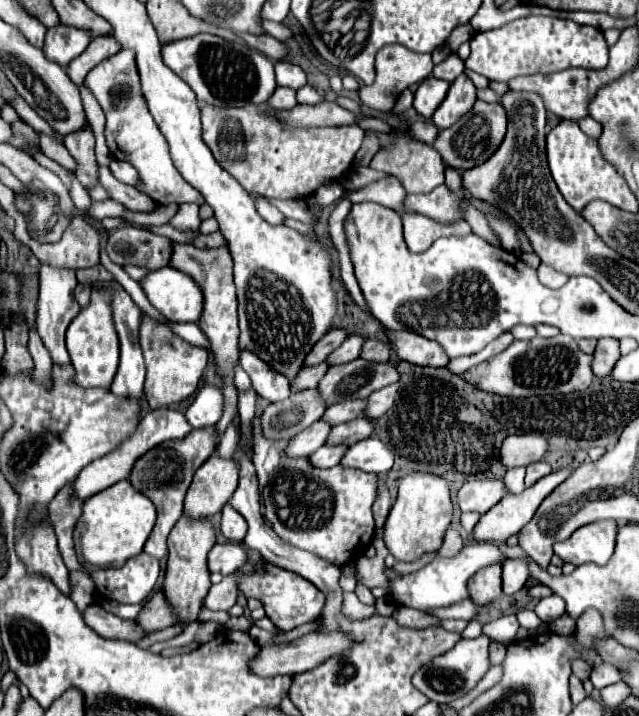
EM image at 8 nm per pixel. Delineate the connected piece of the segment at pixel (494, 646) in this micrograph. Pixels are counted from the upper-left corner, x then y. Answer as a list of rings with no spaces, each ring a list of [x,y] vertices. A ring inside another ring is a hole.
[[[495,641],[492,642],[489,648],[489,658],[492,666],[500,664],[501,655],[502,655],[502,662],[503,662],[506,656],[506,646]],[[499,649],[502,649],[502,654]]]

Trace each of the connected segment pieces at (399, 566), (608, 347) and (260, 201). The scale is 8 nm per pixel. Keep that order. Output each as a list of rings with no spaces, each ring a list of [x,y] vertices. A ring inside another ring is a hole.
[[[437,552],[424,554],[419,560],[412,563],[397,562],[393,566],[393,570],[400,575],[413,573],[432,562],[436,557],[436,554]]]
[[[602,338],[598,340],[596,352],[594,352],[594,362],[592,362],[592,370],[598,378],[610,376],[610,370],[614,368],[614,364],[620,358],[620,342],[614,338]]]
[[[256,198],[254,200],[254,204],[256,204],[256,210],[258,210],[258,214],[264,218],[264,220],[268,220],[270,224],[282,224],[282,220],[284,220],[284,216],[280,214],[280,210],[274,206],[274,204],[270,204],[266,198]]]

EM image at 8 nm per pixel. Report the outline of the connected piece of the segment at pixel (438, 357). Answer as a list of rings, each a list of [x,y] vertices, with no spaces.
[[[384,330],[384,332],[390,344],[394,346],[396,354],[404,362],[416,366],[434,366],[434,368],[444,368],[450,362],[444,348],[434,340],[428,340],[414,332],[394,332],[394,330]]]

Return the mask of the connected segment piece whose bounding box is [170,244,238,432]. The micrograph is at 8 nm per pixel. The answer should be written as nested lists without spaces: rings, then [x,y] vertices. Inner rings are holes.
[[[174,244],[170,266],[194,276],[194,280],[198,280],[198,284],[202,284],[202,290],[206,296],[204,312],[202,312],[198,326],[210,338],[212,354],[218,362],[220,374],[224,378],[222,392],[226,396],[226,412],[222,414],[222,420],[216,424],[216,428],[222,428],[222,432],[224,432],[226,426],[230,424],[232,416],[236,414],[236,404],[238,404],[238,392],[232,384],[232,366],[238,362],[238,316],[236,316],[238,298],[236,298],[236,286],[234,286],[234,274],[232,274],[234,260],[232,260],[228,248],[194,248],[194,246],[186,246],[186,244]]]

